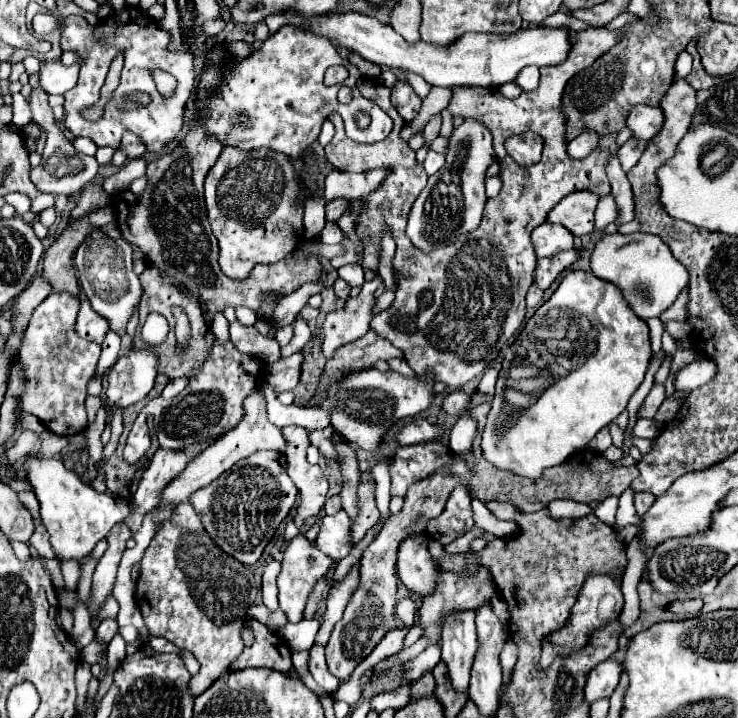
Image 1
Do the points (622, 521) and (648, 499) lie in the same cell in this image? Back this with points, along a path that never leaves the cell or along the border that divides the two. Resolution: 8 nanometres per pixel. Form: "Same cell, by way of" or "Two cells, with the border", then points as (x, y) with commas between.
Two cells, with the border (635, 492), (634, 506), (637, 515), (639, 515), (639, 517), (642, 518)

